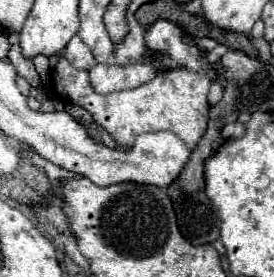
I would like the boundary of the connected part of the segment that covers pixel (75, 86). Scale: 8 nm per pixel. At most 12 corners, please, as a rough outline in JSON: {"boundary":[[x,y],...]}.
{"boundary":[[60,61],[54,93],[88,109],[120,147],[172,131],[194,149],[206,131],[210,77],[160,71],[100,95]]}

